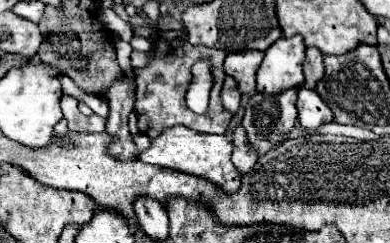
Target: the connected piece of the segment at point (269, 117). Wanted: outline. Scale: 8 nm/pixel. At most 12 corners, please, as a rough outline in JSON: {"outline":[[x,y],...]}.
{"outline":[[297,89],[255,93],[245,105],[247,145],[263,157],[297,123]]}

